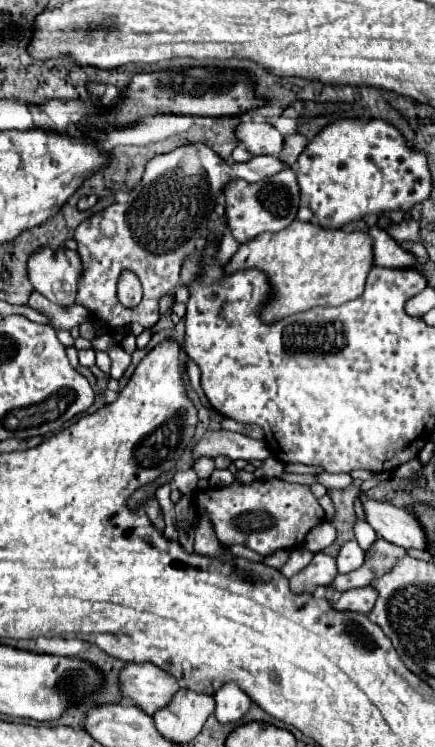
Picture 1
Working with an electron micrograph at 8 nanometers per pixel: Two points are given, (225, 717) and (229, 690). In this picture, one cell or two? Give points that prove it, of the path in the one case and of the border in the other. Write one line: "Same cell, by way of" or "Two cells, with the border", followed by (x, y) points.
Same cell, by way of (229, 711)

